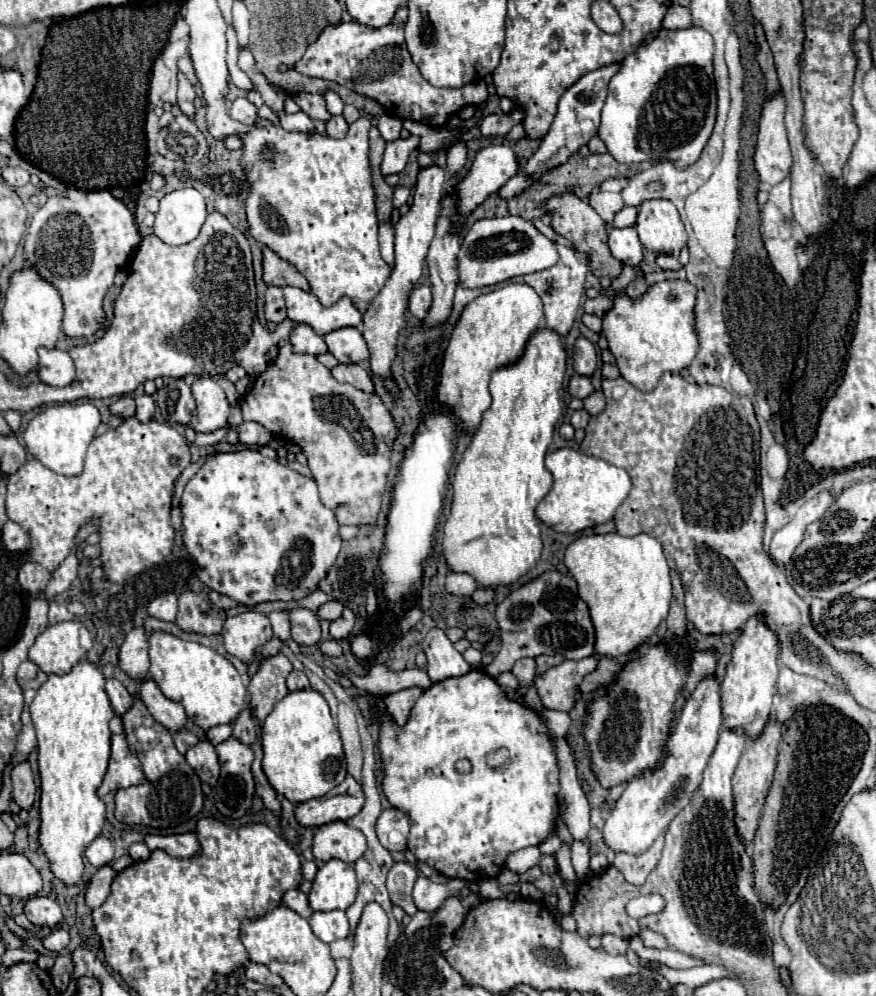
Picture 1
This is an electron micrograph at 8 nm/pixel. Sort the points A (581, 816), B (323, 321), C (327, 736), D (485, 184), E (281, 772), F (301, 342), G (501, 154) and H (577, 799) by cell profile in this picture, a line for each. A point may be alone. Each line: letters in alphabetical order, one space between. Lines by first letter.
A H
B
C E
D G
F

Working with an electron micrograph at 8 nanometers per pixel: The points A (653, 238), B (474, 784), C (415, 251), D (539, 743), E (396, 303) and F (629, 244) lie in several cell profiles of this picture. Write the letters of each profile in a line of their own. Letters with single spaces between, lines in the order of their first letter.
A
B D
C E
F

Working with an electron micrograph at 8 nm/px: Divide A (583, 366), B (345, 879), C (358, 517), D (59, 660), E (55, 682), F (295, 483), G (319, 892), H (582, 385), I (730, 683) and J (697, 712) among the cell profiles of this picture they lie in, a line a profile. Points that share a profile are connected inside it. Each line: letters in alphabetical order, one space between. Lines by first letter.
A
B G
C
D
E
F
H
I
J

